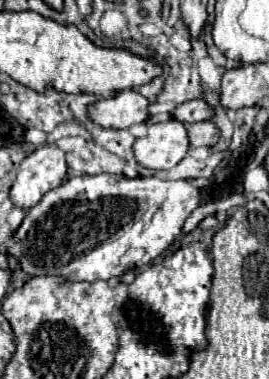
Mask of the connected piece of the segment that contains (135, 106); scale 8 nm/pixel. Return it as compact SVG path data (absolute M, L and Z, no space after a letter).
M124 90L114 98L106 98L92 104L88 114L96 124L118 130L130 128L134 124L144 124L150 116L148 100L134 90Z

